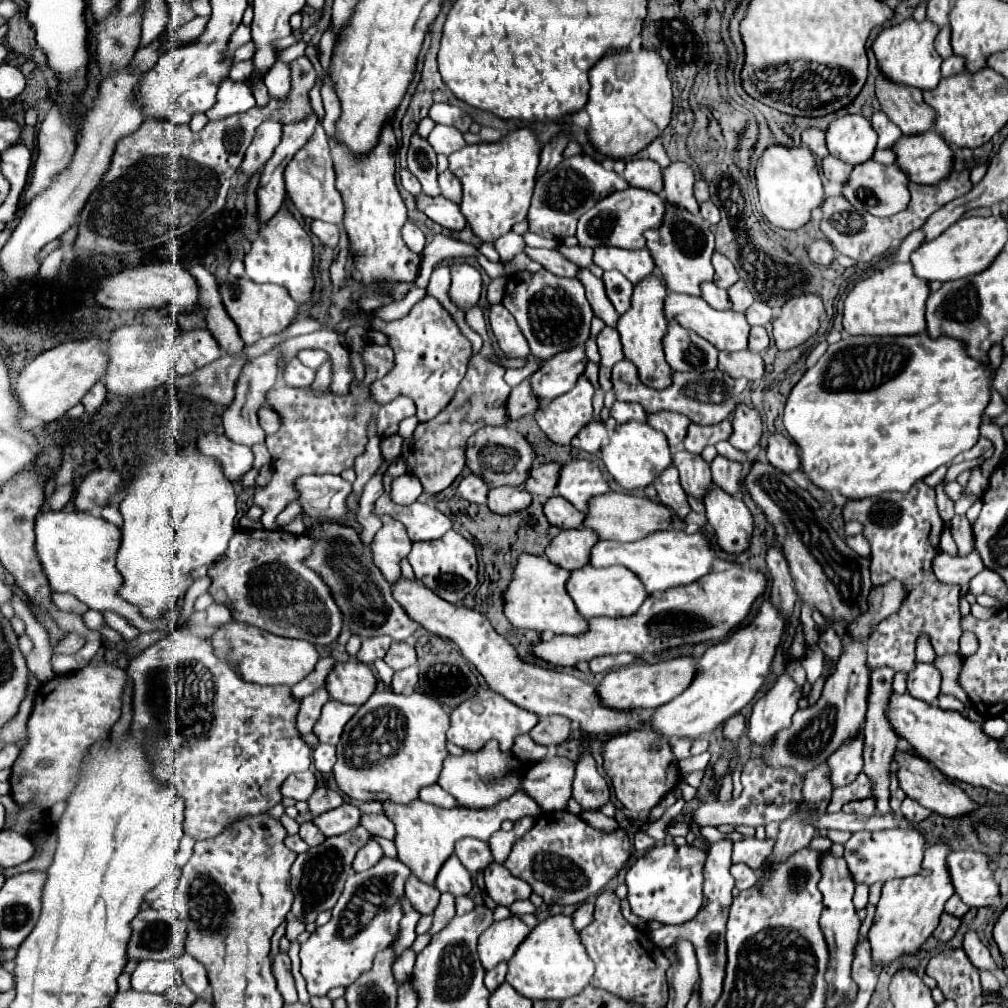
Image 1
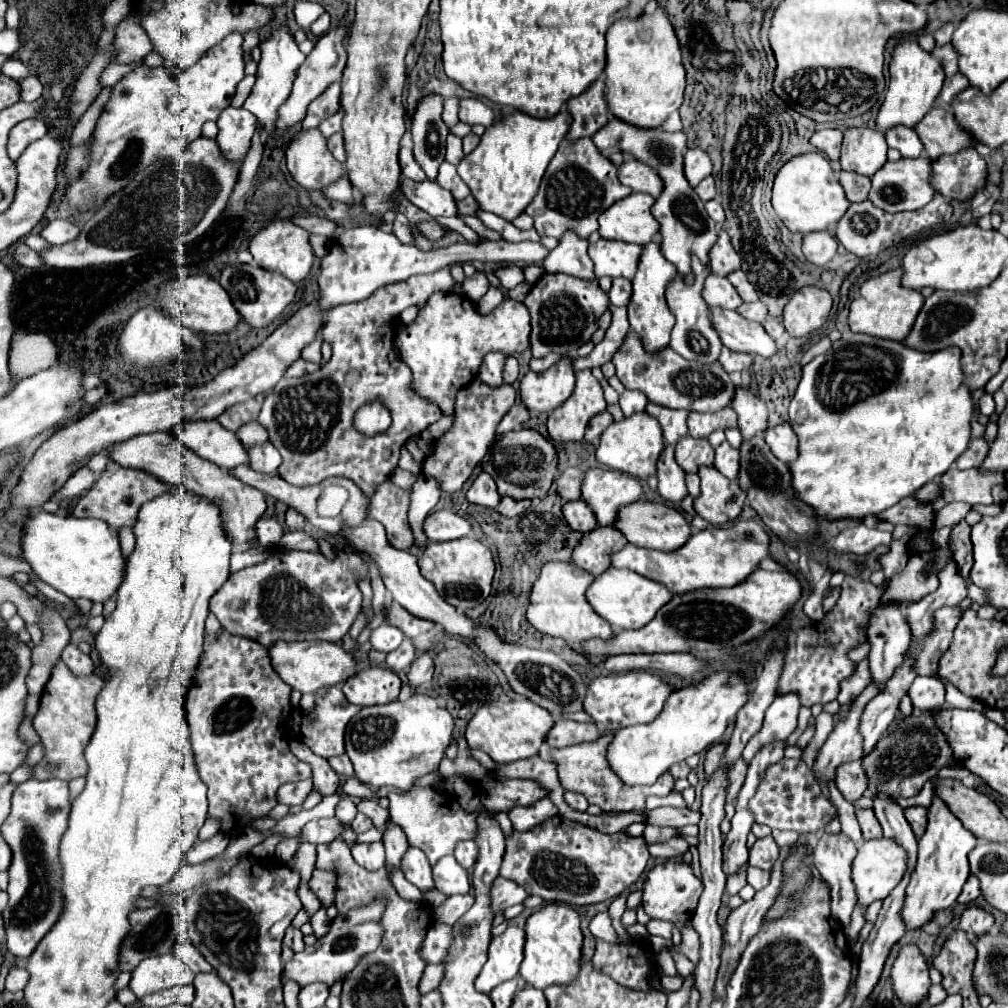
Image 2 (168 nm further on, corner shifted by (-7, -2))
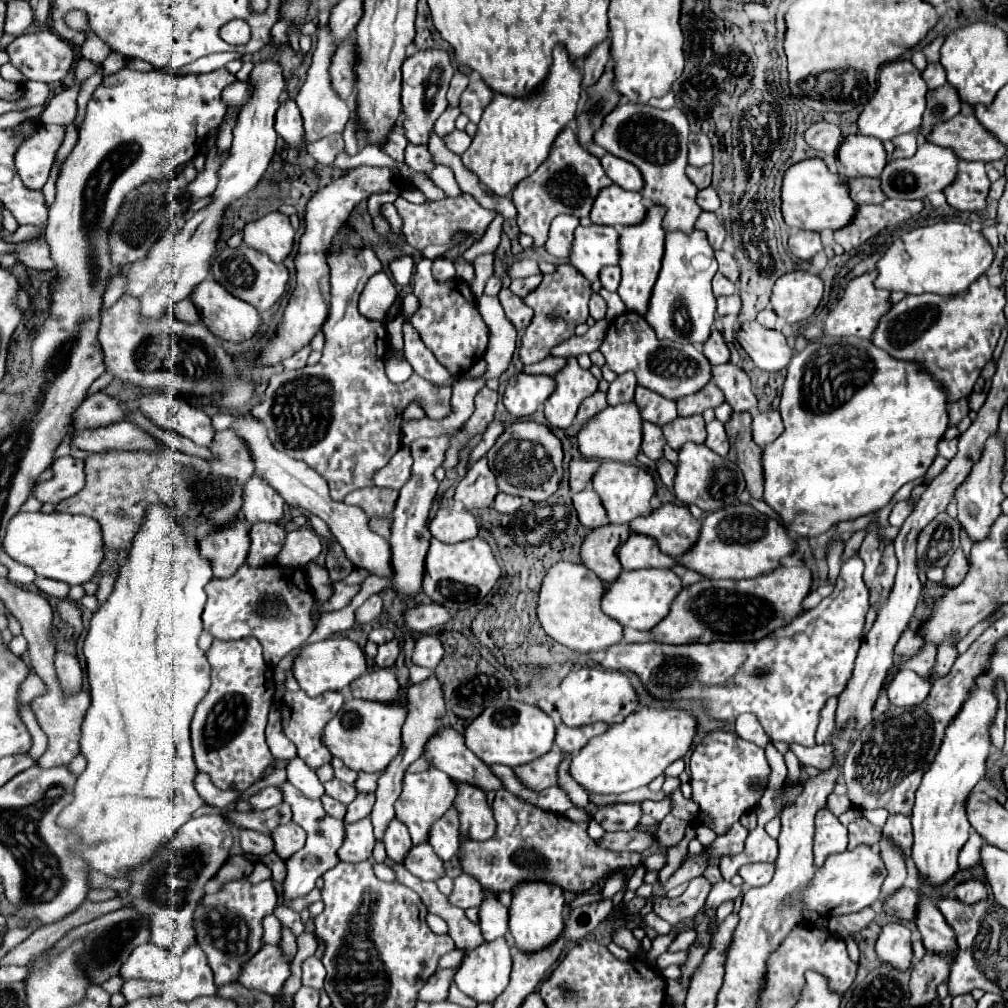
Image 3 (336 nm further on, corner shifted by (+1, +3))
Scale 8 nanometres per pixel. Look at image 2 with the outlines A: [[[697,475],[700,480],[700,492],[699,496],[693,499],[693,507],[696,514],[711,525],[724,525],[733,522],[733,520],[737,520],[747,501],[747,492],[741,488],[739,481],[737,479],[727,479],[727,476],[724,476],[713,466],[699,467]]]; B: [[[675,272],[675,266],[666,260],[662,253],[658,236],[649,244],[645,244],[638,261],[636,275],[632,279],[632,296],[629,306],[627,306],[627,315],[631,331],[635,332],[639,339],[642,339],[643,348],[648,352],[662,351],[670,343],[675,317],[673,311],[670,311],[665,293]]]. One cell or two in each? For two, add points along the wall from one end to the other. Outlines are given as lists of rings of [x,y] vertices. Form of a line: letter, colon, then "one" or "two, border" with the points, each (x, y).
A: one
B: one

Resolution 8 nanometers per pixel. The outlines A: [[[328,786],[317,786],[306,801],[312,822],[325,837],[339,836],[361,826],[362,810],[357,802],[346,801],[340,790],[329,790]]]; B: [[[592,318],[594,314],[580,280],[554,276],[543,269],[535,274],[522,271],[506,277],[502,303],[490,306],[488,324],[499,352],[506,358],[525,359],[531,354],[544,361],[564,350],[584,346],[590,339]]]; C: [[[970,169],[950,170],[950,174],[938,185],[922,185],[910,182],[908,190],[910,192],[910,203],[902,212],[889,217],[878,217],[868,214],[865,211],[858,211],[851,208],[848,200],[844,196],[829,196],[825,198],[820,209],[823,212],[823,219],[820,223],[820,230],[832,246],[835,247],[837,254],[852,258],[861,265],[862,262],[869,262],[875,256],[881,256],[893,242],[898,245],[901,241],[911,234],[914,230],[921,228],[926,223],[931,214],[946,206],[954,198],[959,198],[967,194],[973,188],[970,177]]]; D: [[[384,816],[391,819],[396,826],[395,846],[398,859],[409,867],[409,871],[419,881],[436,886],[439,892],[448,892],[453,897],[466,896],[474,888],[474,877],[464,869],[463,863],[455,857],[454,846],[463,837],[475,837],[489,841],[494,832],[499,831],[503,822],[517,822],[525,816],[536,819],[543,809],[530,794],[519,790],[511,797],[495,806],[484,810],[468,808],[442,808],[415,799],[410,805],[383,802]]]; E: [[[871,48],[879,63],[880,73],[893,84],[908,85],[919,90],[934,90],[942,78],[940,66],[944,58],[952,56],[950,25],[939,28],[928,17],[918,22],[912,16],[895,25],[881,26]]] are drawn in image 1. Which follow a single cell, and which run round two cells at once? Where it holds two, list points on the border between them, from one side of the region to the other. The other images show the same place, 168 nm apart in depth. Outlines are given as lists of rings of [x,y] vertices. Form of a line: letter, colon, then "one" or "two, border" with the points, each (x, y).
A: two, border (345, 800), (341, 805), (311, 817)
B: two, border (502, 303), (520, 329), (528, 344), (530, 353)
C: one
D: two, border (453, 852), (438, 870), (433, 882), (434, 884)
E: two, border (940, 29), (933, 40), (933, 46), (943, 58)

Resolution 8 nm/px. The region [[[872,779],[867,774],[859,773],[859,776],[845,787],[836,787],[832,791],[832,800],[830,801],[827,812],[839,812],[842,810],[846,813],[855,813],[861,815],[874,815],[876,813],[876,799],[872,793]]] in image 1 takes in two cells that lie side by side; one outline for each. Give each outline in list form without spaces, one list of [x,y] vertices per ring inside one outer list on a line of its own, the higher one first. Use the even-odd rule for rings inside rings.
[[[859,773],[859,776],[849,786],[836,787],[832,791],[832,800],[825,812],[839,812],[839,810],[842,810],[843,803],[874,797],[872,785],[871,777]]]
[[[871,797],[843,803],[842,811],[861,815],[874,815],[876,813],[876,799]]]

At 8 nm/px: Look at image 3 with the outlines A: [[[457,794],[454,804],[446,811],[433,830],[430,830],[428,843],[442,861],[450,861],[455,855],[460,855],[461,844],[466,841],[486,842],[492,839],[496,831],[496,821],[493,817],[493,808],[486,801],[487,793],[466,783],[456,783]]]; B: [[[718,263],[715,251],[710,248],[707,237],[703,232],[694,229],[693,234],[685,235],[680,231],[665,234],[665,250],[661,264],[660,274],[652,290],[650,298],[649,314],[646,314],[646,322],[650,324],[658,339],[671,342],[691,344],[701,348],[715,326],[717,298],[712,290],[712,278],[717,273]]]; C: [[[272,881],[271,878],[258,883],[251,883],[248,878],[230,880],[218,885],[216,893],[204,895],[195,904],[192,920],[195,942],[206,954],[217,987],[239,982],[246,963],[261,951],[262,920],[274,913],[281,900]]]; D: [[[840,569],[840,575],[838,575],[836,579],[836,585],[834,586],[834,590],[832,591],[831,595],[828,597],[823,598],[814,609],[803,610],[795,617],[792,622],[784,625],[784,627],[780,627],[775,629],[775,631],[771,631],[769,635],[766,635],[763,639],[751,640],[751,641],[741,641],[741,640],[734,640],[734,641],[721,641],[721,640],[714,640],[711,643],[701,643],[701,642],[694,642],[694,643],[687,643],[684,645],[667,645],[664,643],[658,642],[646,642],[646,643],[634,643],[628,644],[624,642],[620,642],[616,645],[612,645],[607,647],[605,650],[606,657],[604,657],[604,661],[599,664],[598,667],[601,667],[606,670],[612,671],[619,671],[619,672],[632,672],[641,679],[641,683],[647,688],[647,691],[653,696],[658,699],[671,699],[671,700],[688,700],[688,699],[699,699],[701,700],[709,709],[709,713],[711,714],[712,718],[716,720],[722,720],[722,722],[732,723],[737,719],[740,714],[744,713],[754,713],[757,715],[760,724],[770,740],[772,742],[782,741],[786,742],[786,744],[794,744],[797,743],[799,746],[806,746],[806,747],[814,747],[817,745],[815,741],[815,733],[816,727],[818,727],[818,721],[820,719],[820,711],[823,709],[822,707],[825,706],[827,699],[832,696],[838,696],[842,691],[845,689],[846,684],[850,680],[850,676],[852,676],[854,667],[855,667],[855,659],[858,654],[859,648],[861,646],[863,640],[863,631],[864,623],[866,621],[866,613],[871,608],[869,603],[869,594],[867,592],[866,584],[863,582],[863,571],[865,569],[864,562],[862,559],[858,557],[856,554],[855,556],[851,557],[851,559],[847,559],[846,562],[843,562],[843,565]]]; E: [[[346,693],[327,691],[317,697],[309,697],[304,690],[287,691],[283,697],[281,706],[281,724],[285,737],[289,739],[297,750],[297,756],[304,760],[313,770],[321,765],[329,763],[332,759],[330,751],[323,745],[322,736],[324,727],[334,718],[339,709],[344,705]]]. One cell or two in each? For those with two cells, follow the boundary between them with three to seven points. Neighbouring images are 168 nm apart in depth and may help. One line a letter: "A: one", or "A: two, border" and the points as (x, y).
A: two, border (453, 805), (457, 808), (459, 814), (458, 841), (460, 844)
B: one
C: one
D: one
E: one

